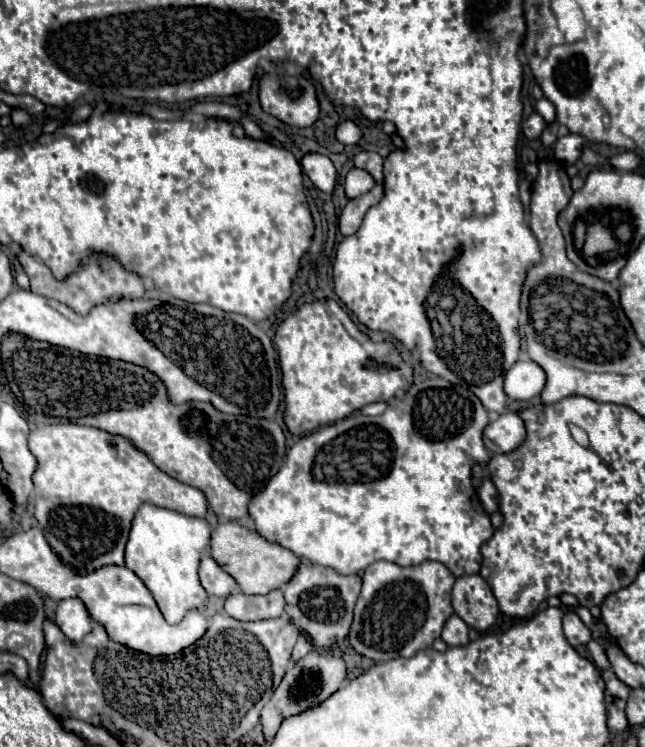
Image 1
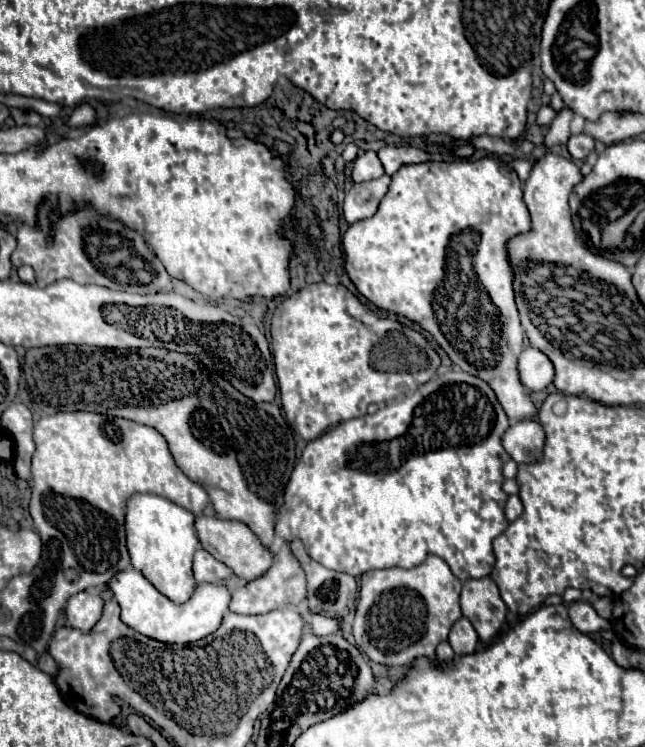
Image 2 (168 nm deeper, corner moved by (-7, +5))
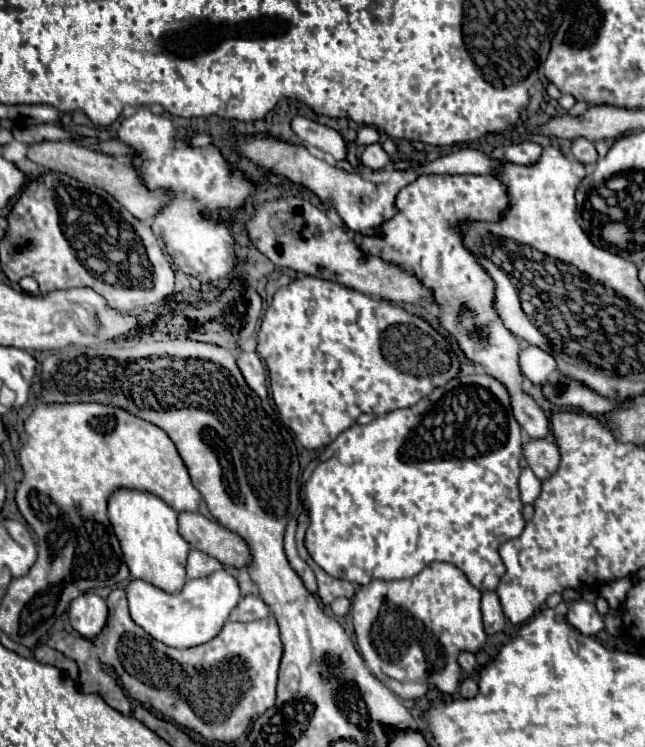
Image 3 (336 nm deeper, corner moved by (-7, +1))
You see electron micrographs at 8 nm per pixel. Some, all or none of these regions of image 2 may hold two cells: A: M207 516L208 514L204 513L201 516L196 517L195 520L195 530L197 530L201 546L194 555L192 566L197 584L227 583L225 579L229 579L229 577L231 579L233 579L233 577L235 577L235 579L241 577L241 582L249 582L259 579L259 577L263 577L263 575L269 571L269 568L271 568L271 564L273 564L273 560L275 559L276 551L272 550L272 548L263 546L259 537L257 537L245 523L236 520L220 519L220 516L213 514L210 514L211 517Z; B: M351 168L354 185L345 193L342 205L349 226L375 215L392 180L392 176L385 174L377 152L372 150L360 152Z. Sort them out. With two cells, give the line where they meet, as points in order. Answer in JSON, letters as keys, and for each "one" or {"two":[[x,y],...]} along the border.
{"A":{"two":[[201,548],[204,548],[222,562],[234,576]]},"B":{"two":[[384,174],[373,180],[354,184]]}}

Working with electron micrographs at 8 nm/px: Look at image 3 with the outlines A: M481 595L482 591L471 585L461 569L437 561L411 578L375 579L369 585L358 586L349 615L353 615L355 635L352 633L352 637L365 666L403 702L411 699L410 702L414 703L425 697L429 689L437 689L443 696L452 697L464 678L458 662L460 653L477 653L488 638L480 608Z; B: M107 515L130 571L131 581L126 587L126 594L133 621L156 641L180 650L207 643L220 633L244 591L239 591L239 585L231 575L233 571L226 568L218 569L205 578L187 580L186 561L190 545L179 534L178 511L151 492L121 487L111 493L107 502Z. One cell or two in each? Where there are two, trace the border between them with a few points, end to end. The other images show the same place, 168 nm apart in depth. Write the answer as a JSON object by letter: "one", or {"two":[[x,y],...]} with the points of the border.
{"A":"one","B":{"two":[[131,579],[146,580],[168,592],[176,592],[187,580]]}}

